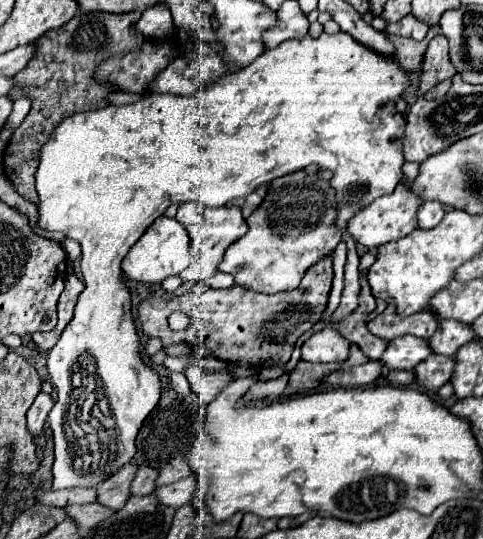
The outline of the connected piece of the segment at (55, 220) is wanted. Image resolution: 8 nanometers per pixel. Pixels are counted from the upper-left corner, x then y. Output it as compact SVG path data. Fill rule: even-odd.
M338 32L338 34L324 34L320 38L302 38L302 40L290 40L286 44L280 44L278 48L266 50L262 56L258 56L252 64L248 64L246 68L242 68L240 72L234 74L226 74L220 76L216 82L200 88L194 96L176 96L176 94L160 94L160 92L150 92L146 94L142 100L134 102L134 104L124 104L124 106L104 106L100 110L92 110L92 112L82 112L82 114L74 114L66 120L62 120L50 140L42 146L40 150L40 166L36 170L36 192L38 192L38 226L42 230L50 230L50 232L64 232L68 238L76 240L82 249L80 258L80 267L83 272L84 292L78 298L76 304L76 312L72 322L66 326L66 330L62 332L58 344L50 350L48 354L48 370L50 370L50 378L56 386L58 392L58 400L48 416L48 422L52 426L54 432L54 490L60 488L78 488L78 486L98 486L102 480L106 480L106 476L110 476L110 472L116 472L120 466L124 466L126 462L132 460L132 456L136 454L136 434L142 426L142 422L146 420L146 416L152 412L152 408L156 406L158 398L160 398L160 378L154 372L154 368L150 364L146 364L140 358L140 338L130 314L130 292L122 280L122 258L128 254L128 248L146 232L146 228L164 214L164 210L170 204L178 204L178 202L200 202L208 208L220 208L224 206L228 200L232 198L240 198L240 196L248 196L250 192L254 192L254 188L258 188L260 184L268 184L274 178L280 178L284 174L296 172L308 164L318 164L320 168L332 170L334 178L332 178L332 186L336 190L338 196L338 228L342 230L344 242L352 242L350 236L346 236L346 220L350 220L350 216L354 216L354 212L358 212L360 208L368 206L370 202L374 202L380 196L392 194L392 190L396 188L396 184L402 178L402 164L404 164L404 156L402 156L402 132L404 132L404 116L396 112L394 102L404 94L404 90L408 88L408 74L404 70L400 70L396 60L386 60L384 56L378 56L376 52L362 48L362 44L350 40L350 36L346 36L346 32ZM356 188L366 190L366 194L358 200L348 198L350 192L354 192ZM68 446L80 446L78 452L70 452L68 454Z

